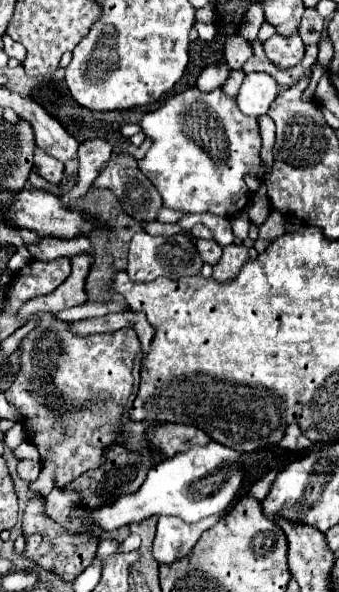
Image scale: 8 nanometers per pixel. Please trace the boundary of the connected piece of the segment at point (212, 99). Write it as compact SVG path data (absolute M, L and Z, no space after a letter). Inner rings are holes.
M193 87L169 97L165 105L147 113L141 121L141 129L153 139L153 145L139 161L139 169L159 191L163 207L181 213L213 213L221 217L231 217L245 209L249 203L249 189L243 177L259 167L261 135L257 119L243 115L235 99L227 97L221 89L201 93ZM191 103L213 105L211 133L205 129L199 131L199 119L187 115Z

